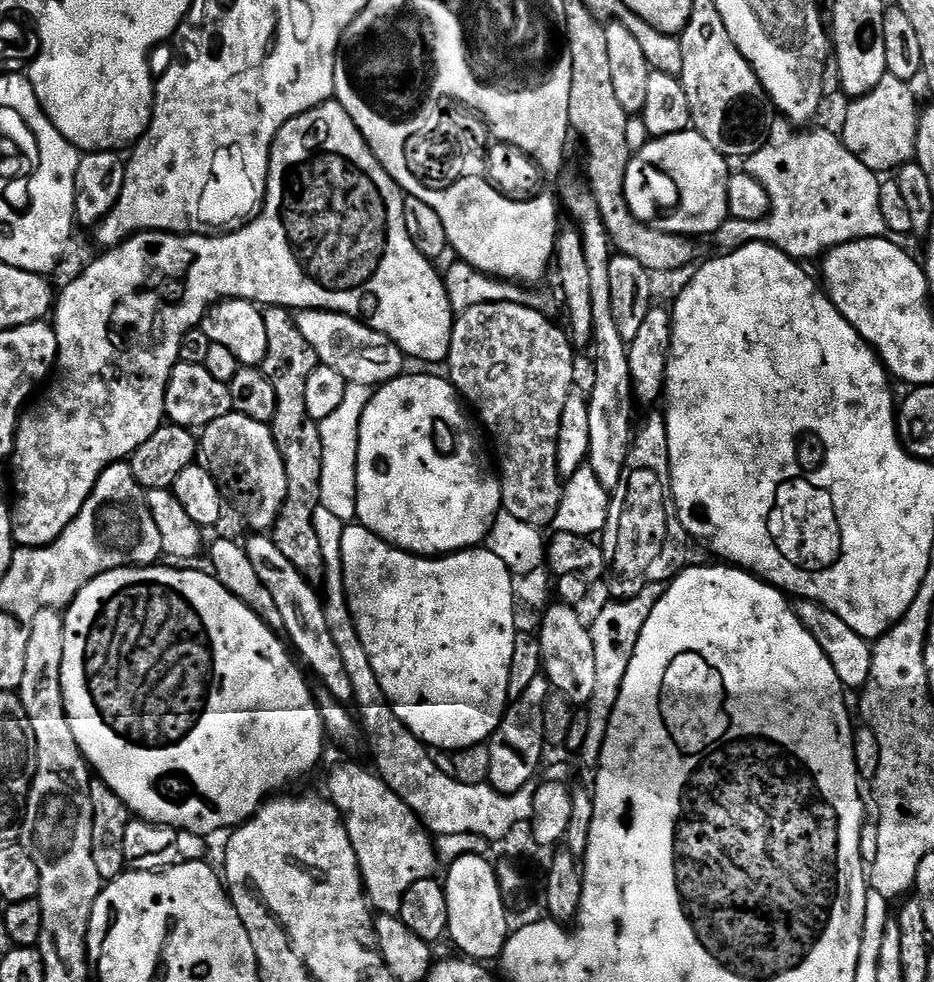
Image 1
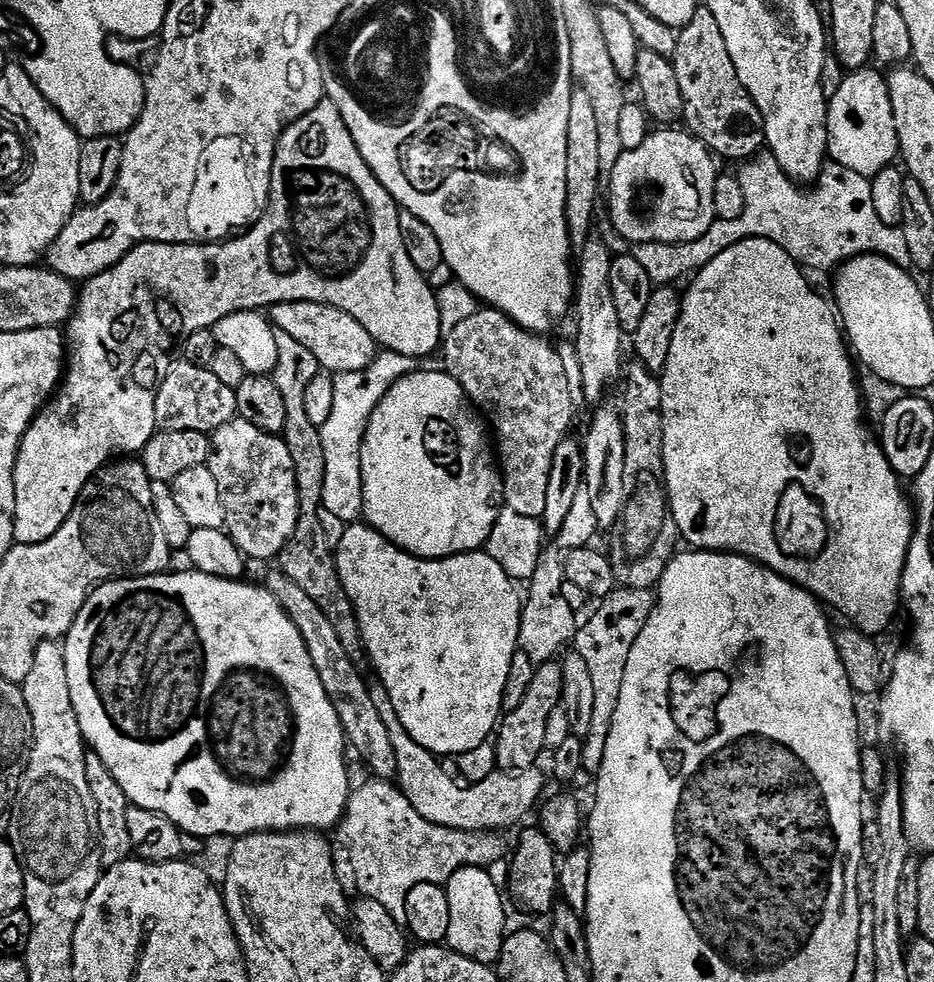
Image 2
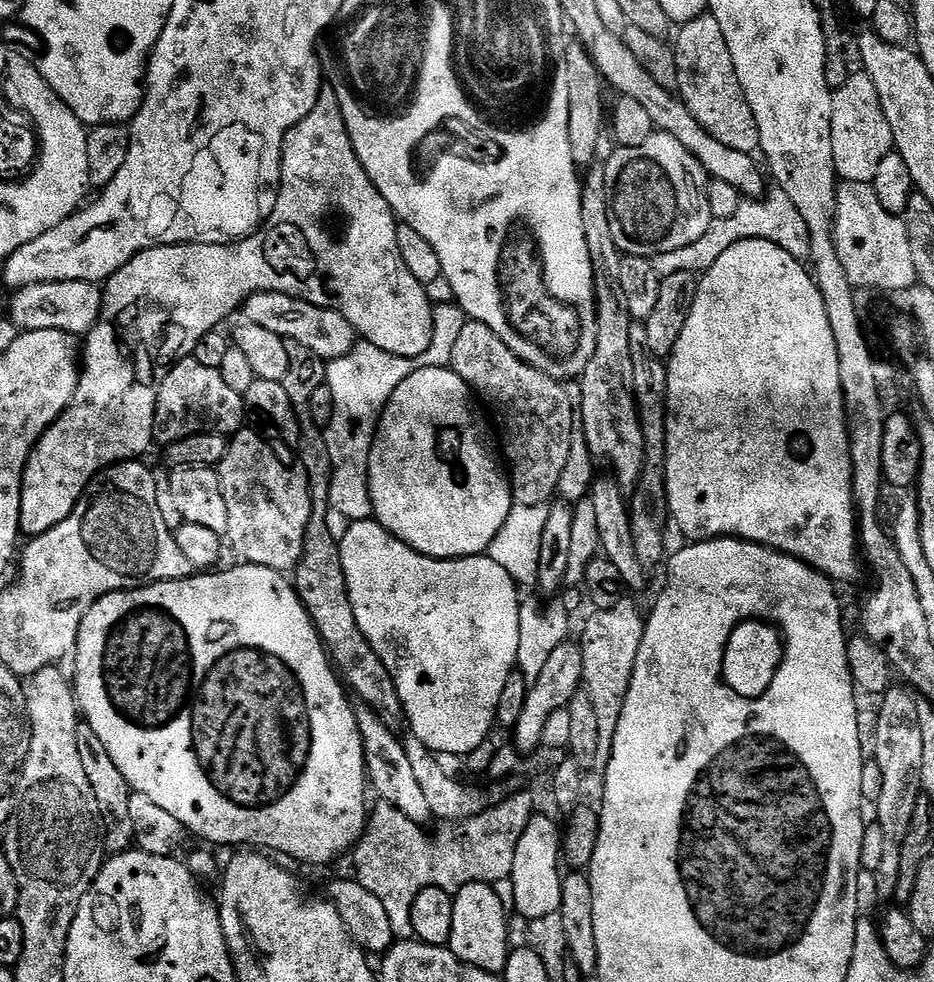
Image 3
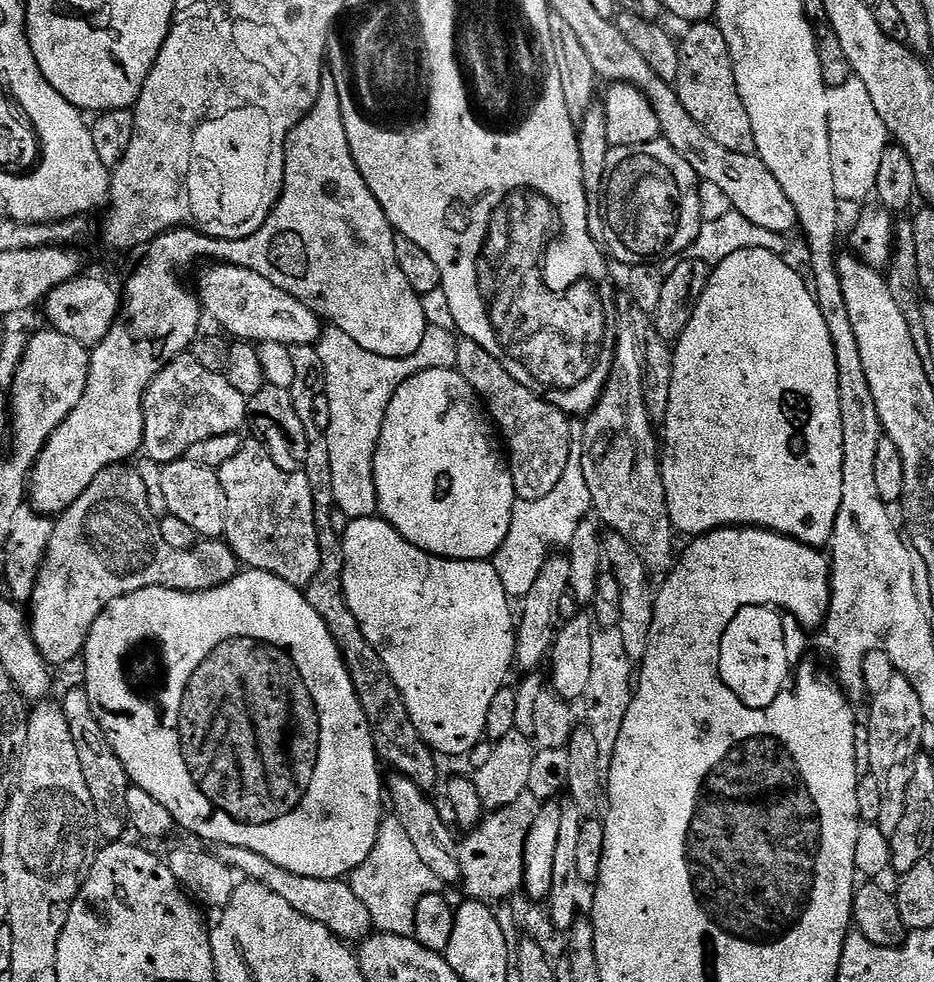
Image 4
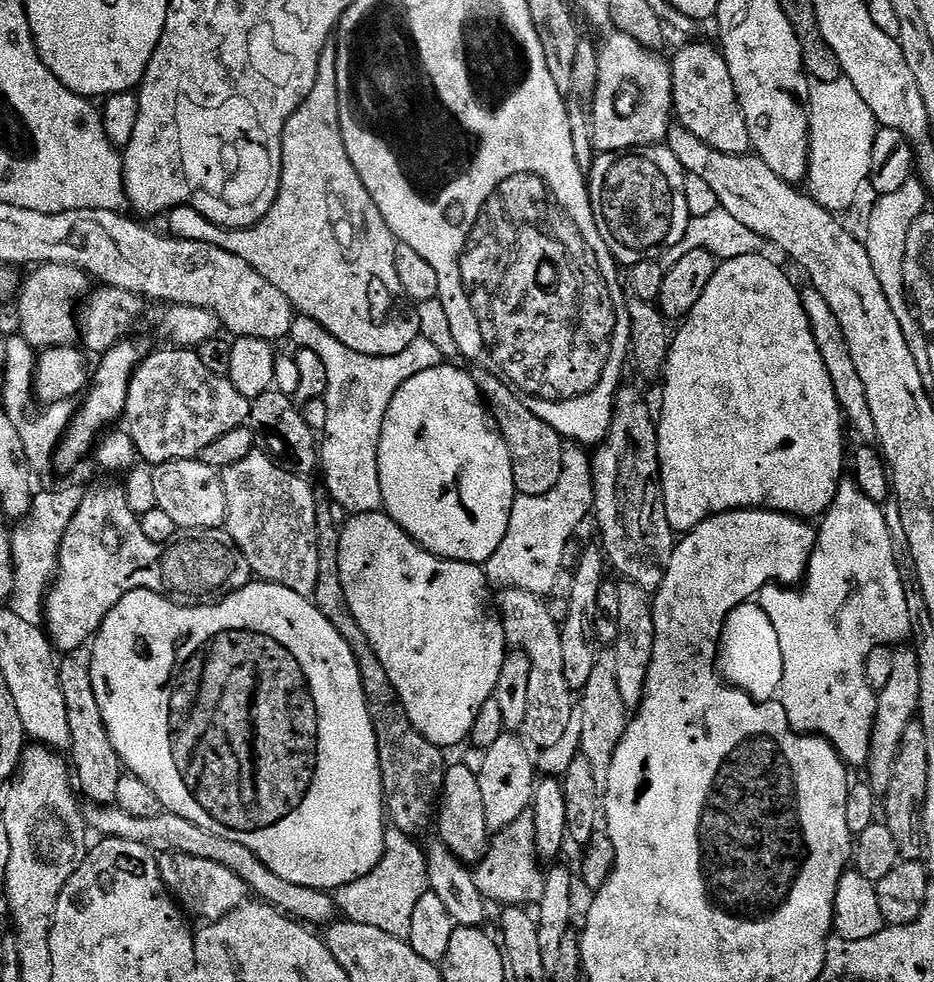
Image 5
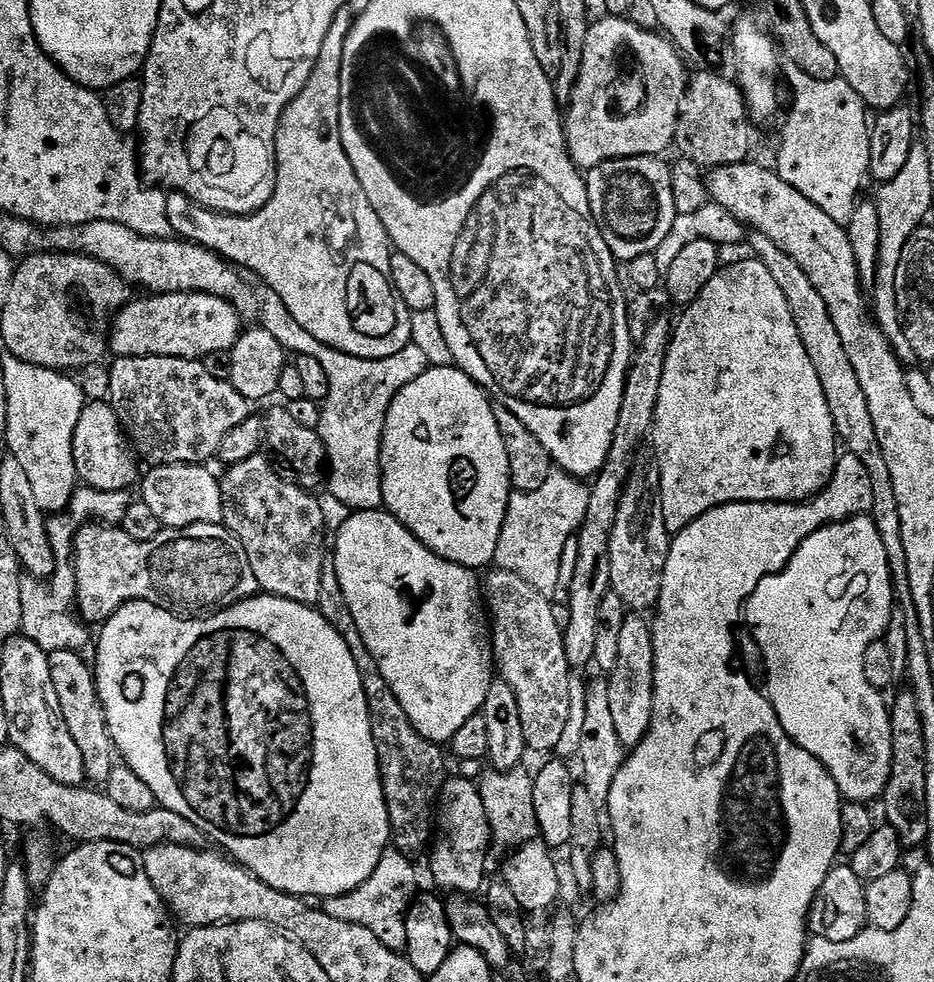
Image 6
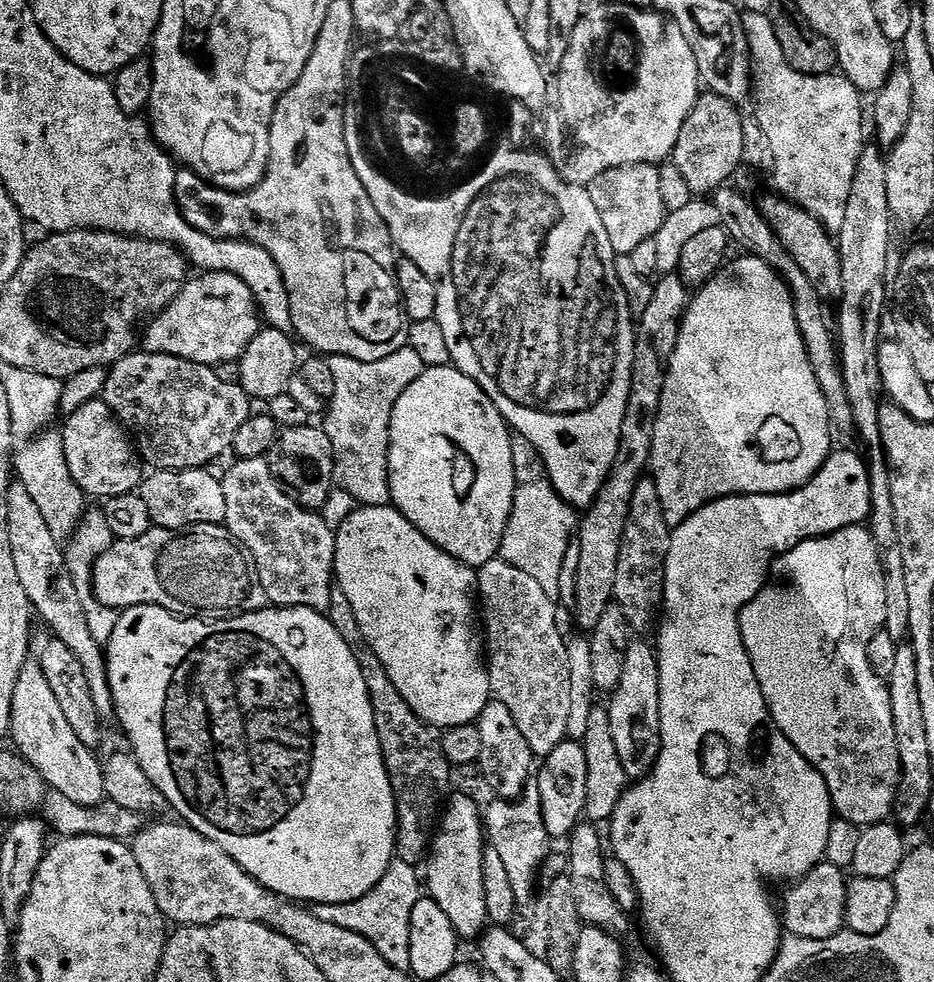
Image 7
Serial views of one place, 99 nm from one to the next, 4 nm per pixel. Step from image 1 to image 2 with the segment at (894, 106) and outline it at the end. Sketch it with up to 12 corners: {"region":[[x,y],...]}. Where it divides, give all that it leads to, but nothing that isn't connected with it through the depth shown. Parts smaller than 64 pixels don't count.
{"region":[[849,71],[828,101],[829,157],[869,178],[900,150],[888,82]]}

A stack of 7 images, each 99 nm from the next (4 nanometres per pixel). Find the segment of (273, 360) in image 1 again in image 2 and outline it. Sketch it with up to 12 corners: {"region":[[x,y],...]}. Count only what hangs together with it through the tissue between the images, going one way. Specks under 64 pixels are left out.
{"region":[[277,331],[298,526],[278,564],[362,652],[356,611],[320,517],[326,454],[306,415],[318,358]]}

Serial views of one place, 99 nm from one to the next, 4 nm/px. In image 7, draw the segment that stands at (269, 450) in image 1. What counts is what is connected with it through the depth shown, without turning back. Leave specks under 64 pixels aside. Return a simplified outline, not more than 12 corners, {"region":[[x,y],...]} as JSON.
{"region":[[267,459],[222,476],[223,527],[275,607],[327,613],[335,531]]}

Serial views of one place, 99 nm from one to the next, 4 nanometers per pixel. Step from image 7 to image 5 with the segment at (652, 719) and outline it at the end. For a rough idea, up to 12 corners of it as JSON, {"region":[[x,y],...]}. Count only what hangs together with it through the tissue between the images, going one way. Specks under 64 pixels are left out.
{"region":[[622,580],[615,682],[625,709],[644,697],[654,648],[650,594]]}

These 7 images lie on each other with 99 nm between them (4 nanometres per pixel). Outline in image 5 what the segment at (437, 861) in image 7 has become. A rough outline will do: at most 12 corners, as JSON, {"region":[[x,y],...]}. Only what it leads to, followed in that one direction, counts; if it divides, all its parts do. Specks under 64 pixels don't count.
{"region":[[445,769],[439,839],[465,865],[479,863],[490,831],[475,769]]}

